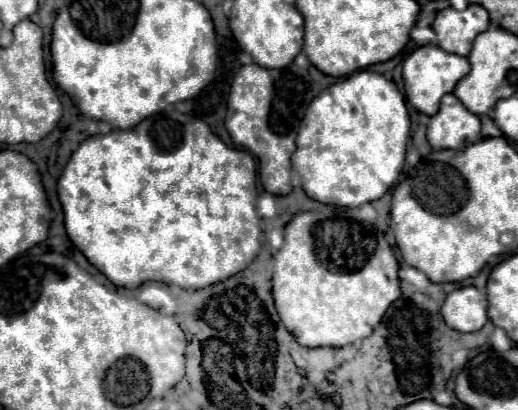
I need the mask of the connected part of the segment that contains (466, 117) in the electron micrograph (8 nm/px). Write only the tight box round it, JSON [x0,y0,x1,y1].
[427,93,481,149]

